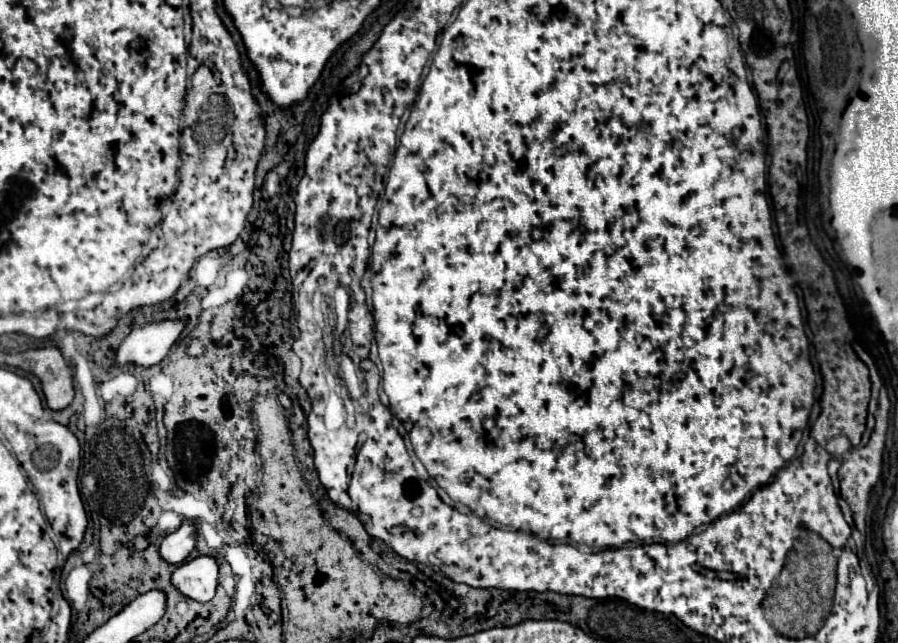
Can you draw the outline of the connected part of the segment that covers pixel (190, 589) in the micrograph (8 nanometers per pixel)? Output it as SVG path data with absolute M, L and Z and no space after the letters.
M214 557L186 561L176 567L170 581L184 597L194 601L210 601L218 587L218 561Z

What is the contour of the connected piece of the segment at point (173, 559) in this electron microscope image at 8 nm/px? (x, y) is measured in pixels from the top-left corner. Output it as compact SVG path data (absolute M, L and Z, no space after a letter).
M184 521L180 529L166 535L160 545L160 557L170 565L180 565L196 545L196 527Z

